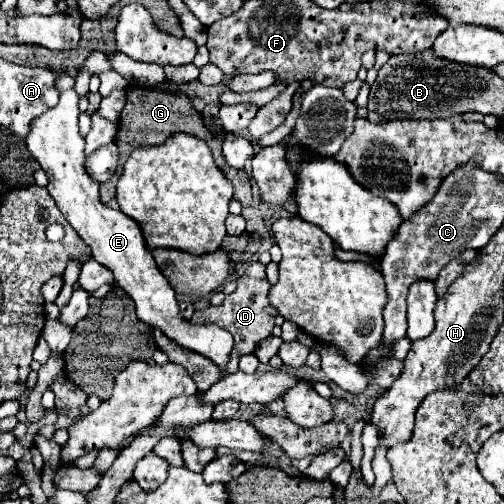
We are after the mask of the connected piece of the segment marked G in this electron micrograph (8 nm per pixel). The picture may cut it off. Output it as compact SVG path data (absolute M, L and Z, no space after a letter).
M129 86L127 88L127 104L121 112L121 124L119 124L119 132L117 132L117 138L115 138L115 142L119 146L119 152L121 152L119 168L123 166L123 162L127 160L127 156L135 148L163 144L175 132L187 132L187 134L193 134L197 138L203 138L205 142L209 142L213 146L215 152L223 144L223 134L219 138L215 134L211 134L211 130L205 126L203 116L191 106L187 96L171 94L171 92L163 92L163 90L155 90L155 88Z

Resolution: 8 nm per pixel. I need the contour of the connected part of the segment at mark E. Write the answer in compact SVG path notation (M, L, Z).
M51 70L55 74L55 88L59 90L59 104L33 118L29 124L29 134L25 136L27 150L41 164L45 174L49 176L47 190L59 206L65 220L73 226L73 230L91 246L93 258L107 266L115 282L133 298L137 306L137 316L149 326L161 328L171 340L179 346L201 352L211 358L215 364L225 368L227 358L233 348L233 336L219 326L193 326L179 314L179 304L175 300L175 290L169 286L167 278L157 268L151 250L147 248L139 224L125 216L121 210L113 210L105 206L99 198L99 182L93 180L85 170L85 140L79 134L77 118L79 118L79 96L75 92L75 78L65 70Z

